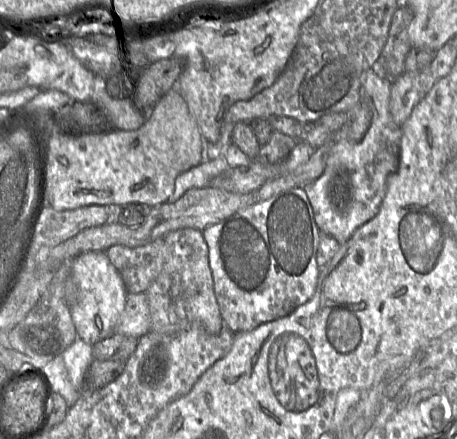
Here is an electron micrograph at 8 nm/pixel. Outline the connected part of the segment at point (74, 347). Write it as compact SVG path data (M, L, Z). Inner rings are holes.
M77 336L75 341L61 354L72 385L81 393L86 373L93 361L92 346Z

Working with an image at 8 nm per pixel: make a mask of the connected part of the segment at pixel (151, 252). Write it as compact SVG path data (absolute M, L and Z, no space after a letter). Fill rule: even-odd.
M163 239L137 247L117 244L105 251L121 275L127 293L145 293L160 274L164 261Z

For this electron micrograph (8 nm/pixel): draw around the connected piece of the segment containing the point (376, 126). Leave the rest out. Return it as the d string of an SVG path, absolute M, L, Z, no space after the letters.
M375 67L361 76L361 82L362 99L371 111L371 122L365 136L359 142L352 142L340 135L336 137L329 150L322 175L303 187L320 231L335 238L340 245L378 213L386 194L388 178L397 170L400 158L402 126L394 122L389 110L391 81Z

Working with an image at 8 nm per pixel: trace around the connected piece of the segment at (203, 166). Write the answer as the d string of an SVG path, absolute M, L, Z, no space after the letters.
M223 157L202 162L181 173L175 180L174 192L169 201L175 202L188 190L209 186L209 183L229 168Z

